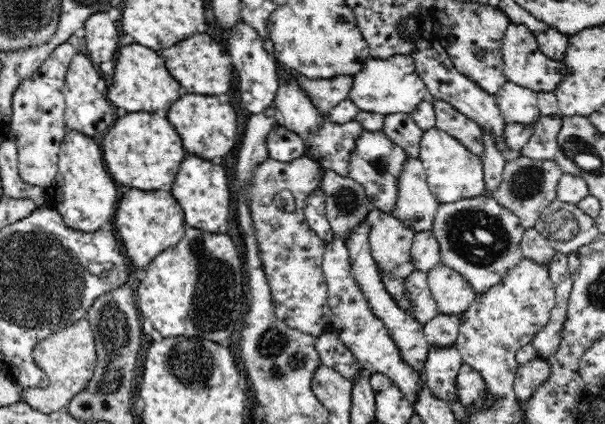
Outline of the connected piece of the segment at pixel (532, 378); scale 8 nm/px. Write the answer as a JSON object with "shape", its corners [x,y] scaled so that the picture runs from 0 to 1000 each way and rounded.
{"shape":[[[884,844],[861,858],[853,875],[850,927],[858,946],[871,946],[904,899],[911,863],[902,847]]]}

